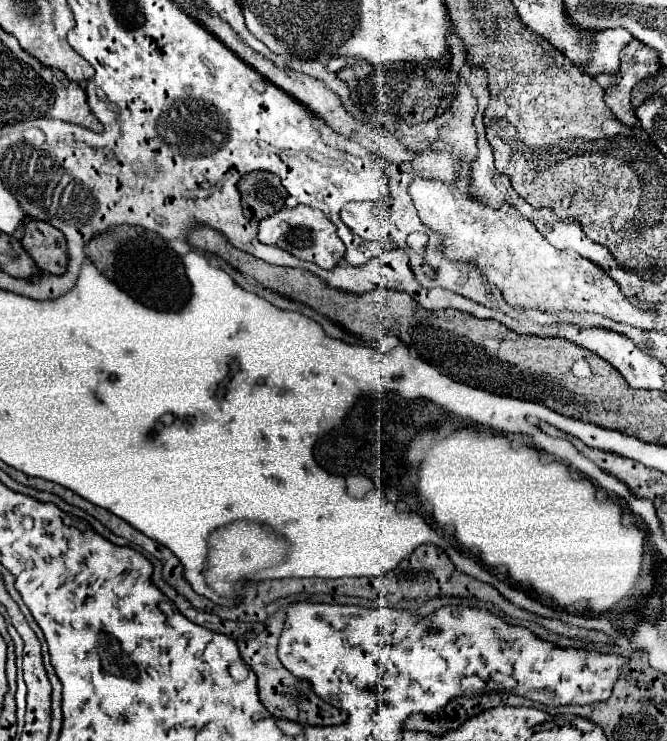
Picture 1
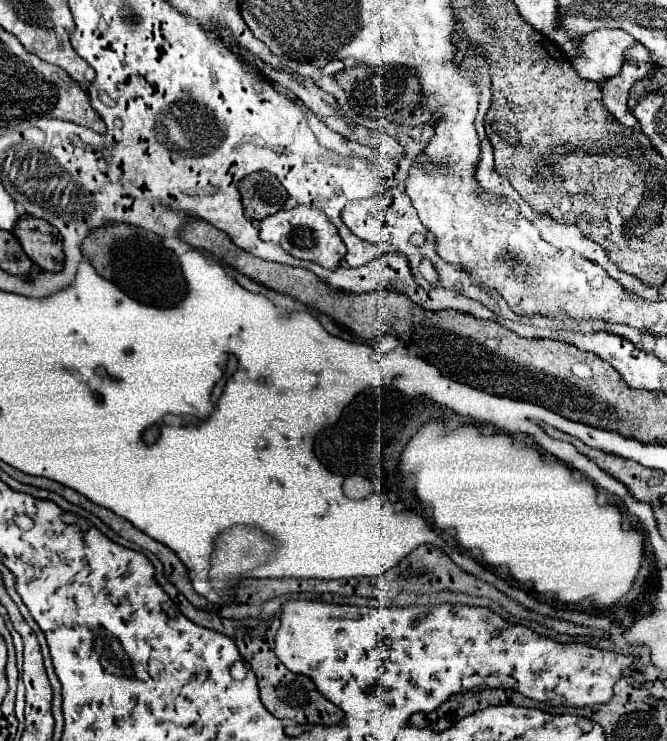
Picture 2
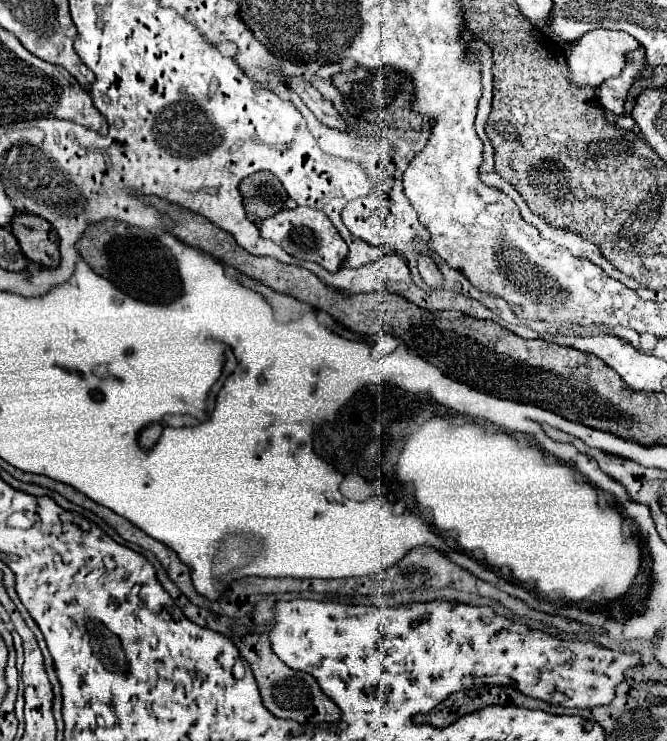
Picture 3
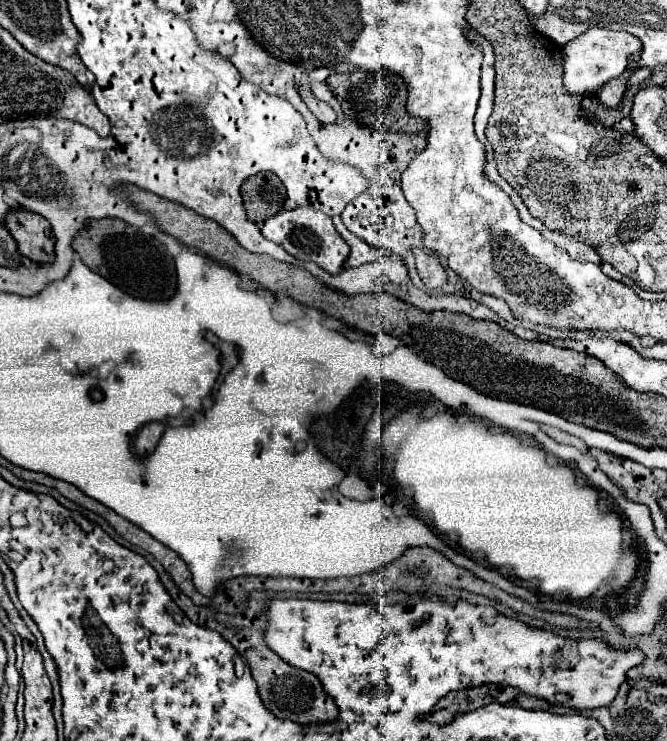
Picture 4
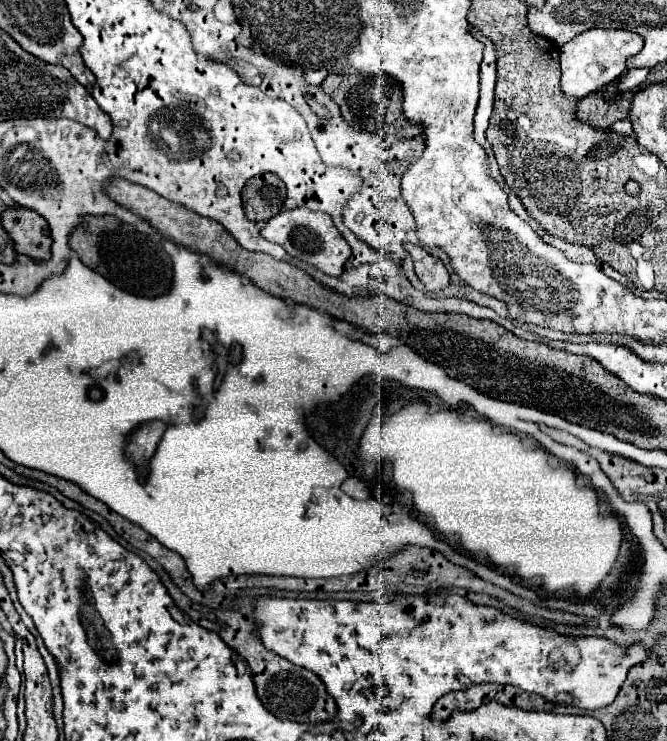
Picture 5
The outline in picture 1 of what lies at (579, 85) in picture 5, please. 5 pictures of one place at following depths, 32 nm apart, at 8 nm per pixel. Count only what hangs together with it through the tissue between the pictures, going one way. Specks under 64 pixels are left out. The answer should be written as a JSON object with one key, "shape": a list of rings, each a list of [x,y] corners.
{"shape":[[[624,28],[594,32],[588,48],[590,60],[586,60],[586,64],[580,64],[582,72],[590,78],[596,78],[600,74],[618,74],[620,52],[626,44],[630,44],[630,38],[630,32]]]}

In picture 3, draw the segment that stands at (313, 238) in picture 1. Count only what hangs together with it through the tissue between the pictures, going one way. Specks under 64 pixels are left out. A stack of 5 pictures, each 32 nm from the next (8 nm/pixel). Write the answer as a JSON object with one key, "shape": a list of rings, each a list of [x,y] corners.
{"shape":[[[298,206],[294,210],[282,210],[276,216],[270,216],[262,222],[260,226],[262,238],[276,242],[278,246],[282,246],[290,256],[298,258],[298,260],[310,260],[320,264],[322,268],[326,268],[328,272],[336,272],[340,268],[340,264],[344,262],[346,254],[348,254],[348,246],[346,242],[340,238],[338,230],[334,228],[334,224],[330,222],[330,218],[314,208],[304,208]]]}

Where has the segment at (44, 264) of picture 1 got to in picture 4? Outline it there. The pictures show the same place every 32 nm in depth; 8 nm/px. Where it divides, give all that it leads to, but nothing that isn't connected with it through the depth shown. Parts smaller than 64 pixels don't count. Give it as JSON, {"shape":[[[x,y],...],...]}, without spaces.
{"shape":[[[12,208],[4,218],[6,230],[18,244],[18,252],[34,262],[54,260],[54,234],[46,218],[36,212]]]}

